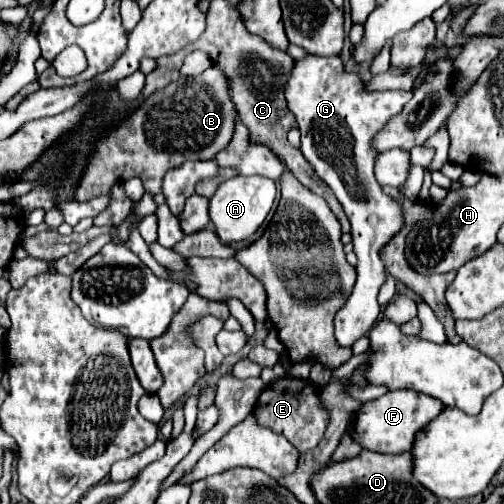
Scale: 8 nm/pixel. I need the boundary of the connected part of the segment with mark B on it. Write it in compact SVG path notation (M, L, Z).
M209 67L197 77L181 77L165 89L153 93L143 105L105 139L97 141L97 151L87 163L83 179L75 191L77 201L107 195L115 183L139 177L149 193L161 193L163 177L169 169L185 161L213 159L233 137L235 105L227 93L229 81L217 67Z

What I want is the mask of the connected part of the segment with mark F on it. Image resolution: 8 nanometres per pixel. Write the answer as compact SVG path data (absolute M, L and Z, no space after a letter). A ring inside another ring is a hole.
M403 389L403 391L389 391L387 395L367 401L361 411L355 415L353 421L353 437L369 451L381 451L381 453L405 453L413 447L413 437L429 423L433 421L445 405L437 401L435 397L427 397L423 393Z

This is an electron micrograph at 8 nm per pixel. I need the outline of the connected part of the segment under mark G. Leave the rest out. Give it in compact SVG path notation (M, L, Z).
M311 55L303 61L295 61L285 87L285 97L291 113L297 117L297 129L301 131L301 153L313 167L315 175L335 193L351 223L353 247L359 259L357 283L345 305L335 315L335 341L339 347L353 347L359 337L369 333L381 315L377 295L381 285L387 281L381 251L405 225L401 203L385 195L375 179L377 149L373 149L373 137L385 127L389 117L401 113L413 93L367 91L361 75L345 71L339 57Z

